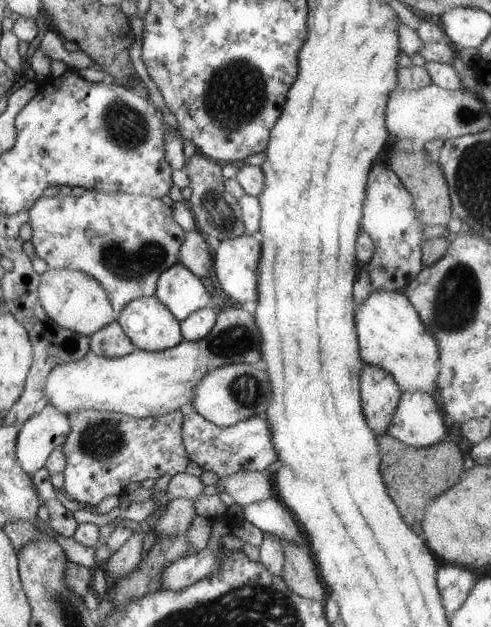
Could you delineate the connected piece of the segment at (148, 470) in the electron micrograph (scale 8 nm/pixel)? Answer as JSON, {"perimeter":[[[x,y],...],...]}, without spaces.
{"perimeter":[[[73,410],[71,414],[67,414],[71,422],[71,432],[62,444],[66,458],[65,470],[62,472],[65,479],[63,492],[77,502],[97,506],[107,496],[126,495],[131,484],[141,484],[149,479],[157,480],[164,474],[173,476],[184,472],[185,467],[190,463],[182,441],[184,414],[184,410],[177,410],[165,416],[140,419],[116,412]]]}

